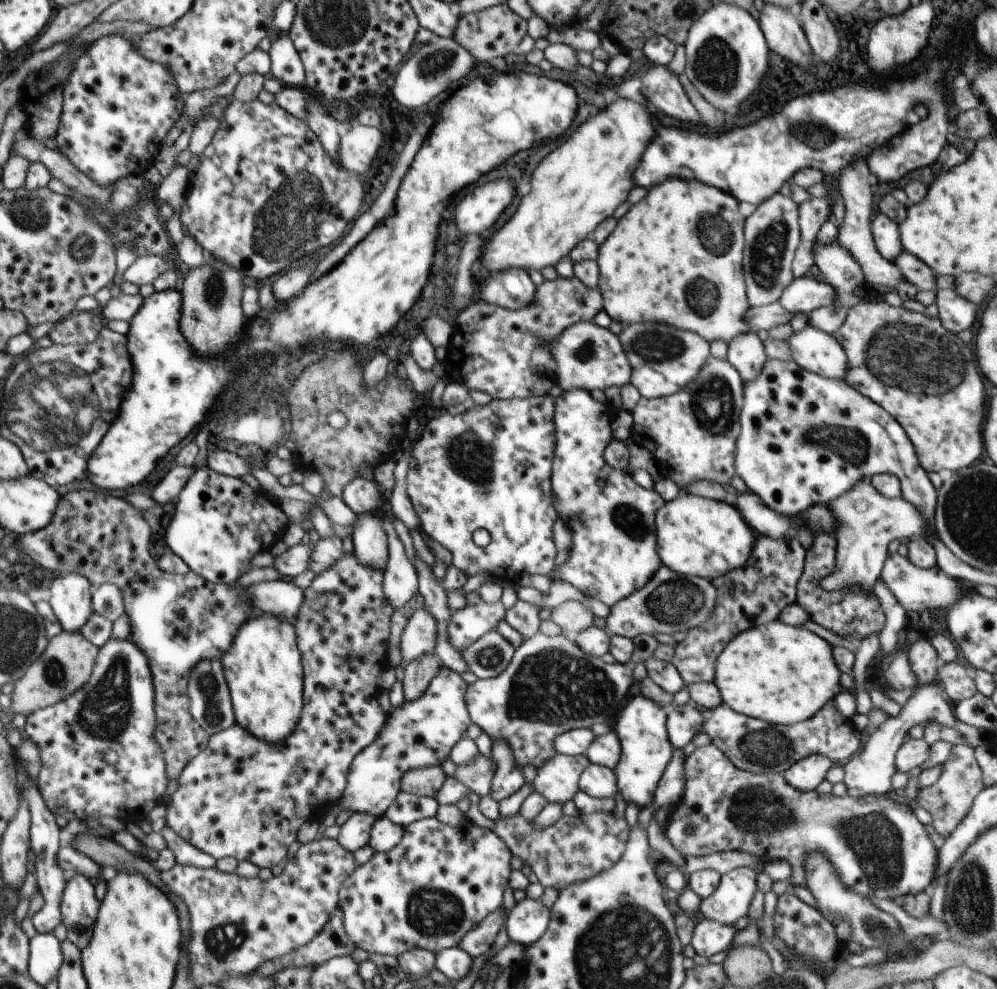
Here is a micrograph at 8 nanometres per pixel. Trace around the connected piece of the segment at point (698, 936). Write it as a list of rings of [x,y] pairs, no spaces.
[[[703,919],[694,926],[691,945],[696,954],[700,956],[714,956],[718,952],[724,952],[731,947],[734,934],[737,929],[734,926],[720,924],[718,921]]]

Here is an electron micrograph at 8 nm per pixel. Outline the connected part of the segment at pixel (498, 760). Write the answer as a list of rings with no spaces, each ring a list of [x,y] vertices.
[[[502,738],[492,743],[492,760],[496,764],[496,772],[490,782],[489,795],[500,802],[522,788],[525,784],[524,775],[514,760],[510,744]]]

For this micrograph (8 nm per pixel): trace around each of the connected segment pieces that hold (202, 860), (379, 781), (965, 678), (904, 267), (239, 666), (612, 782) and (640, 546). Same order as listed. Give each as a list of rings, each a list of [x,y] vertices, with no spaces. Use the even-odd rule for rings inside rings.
[[[168,825],[162,828],[161,833],[164,840],[168,842],[168,846],[172,849],[177,864],[196,866],[196,868],[216,867],[217,859],[212,858],[209,854],[198,850],[183,838],[180,838]]]
[[[442,665],[420,698],[404,700],[402,705],[392,708],[378,738],[352,761],[346,790],[330,811],[336,816],[352,812],[382,817],[401,791],[402,776],[406,772],[430,766],[443,767],[449,762],[452,748],[467,736],[468,726],[472,724],[466,708],[466,689],[467,683],[459,672]]]
[[[958,662],[945,663],[940,670],[938,680],[952,704],[959,703],[977,693],[975,679],[968,676],[966,668]]]
[[[904,251],[894,263],[900,269],[905,280],[917,286],[920,291],[938,291],[934,270],[928,264],[924,264],[923,260],[916,258],[914,254]]]
[[[257,613],[256,618],[240,628],[221,663],[236,723],[242,728],[252,728],[268,744],[284,742],[294,732],[304,704],[301,654],[292,622]]]
[[[590,763],[580,776],[579,788],[592,798],[615,798],[618,792],[616,775],[605,766]]]
[[[569,390],[564,391],[560,396],[554,398],[554,428],[556,428],[556,450],[554,450],[554,460],[552,461],[552,504],[558,512],[558,516],[562,519],[572,532],[572,548],[570,548],[570,554],[568,554],[568,560],[566,564],[562,566],[554,567],[555,581],[565,581],[566,584],[572,584],[576,590],[580,590],[586,597],[596,598],[600,602],[604,602],[607,606],[614,606],[620,600],[632,596],[636,590],[642,590],[646,584],[650,584],[652,576],[660,570],[662,566],[662,560],[656,552],[656,513],[661,506],[664,506],[664,499],[655,490],[647,490],[642,486],[638,485],[632,478],[631,471],[629,469],[617,469],[612,468],[606,464],[604,460],[604,449],[610,444],[612,440],[612,419],[608,414],[608,403],[598,402],[587,390]],[[603,480],[605,483],[604,487],[600,487],[597,482]]]

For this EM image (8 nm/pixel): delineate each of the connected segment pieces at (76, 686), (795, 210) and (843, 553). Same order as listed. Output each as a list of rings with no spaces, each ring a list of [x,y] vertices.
[[[62,631],[54,638],[50,638],[42,658],[36,660],[24,676],[14,683],[11,694],[11,709],[14,714],[23,714],[27,717],[32,712],[54,706],[61,700],[66,700],[68,696],[74,695],[90,682],[94,674],[94,658],[98,658],[98,654],[99,648],[80,634]]]
[[[778,192],[761,202],[745,219],[743,248],[744,280],[750,307],[777,302],[792,279],[792,263],[800,246],[799,204]]]
[[[858,480],[848,492],[834,498],[827,505],[836,518],[836,568],[820,582],[824,590],[862,590],[873,592],[874,584],[881,578],[892,540],[907,542],[914,537],[937,536],[935,524],[930,524],[916,506],[906,502],[903,496],[882,496],[870,480]]]

